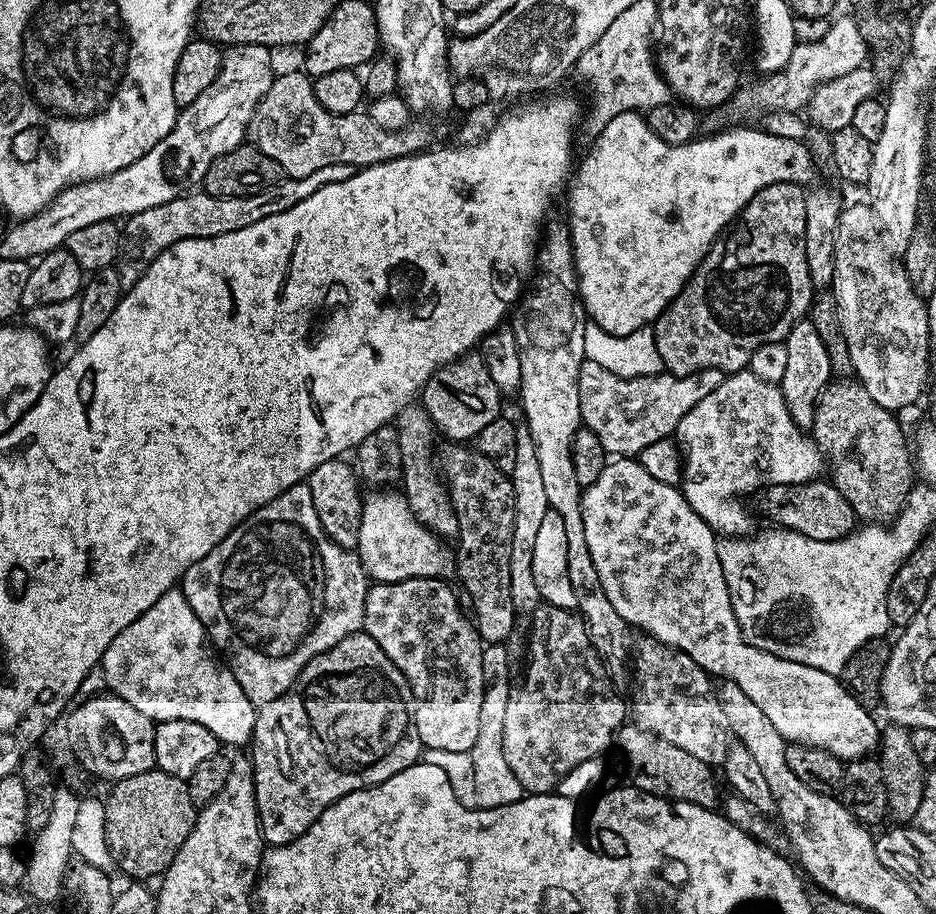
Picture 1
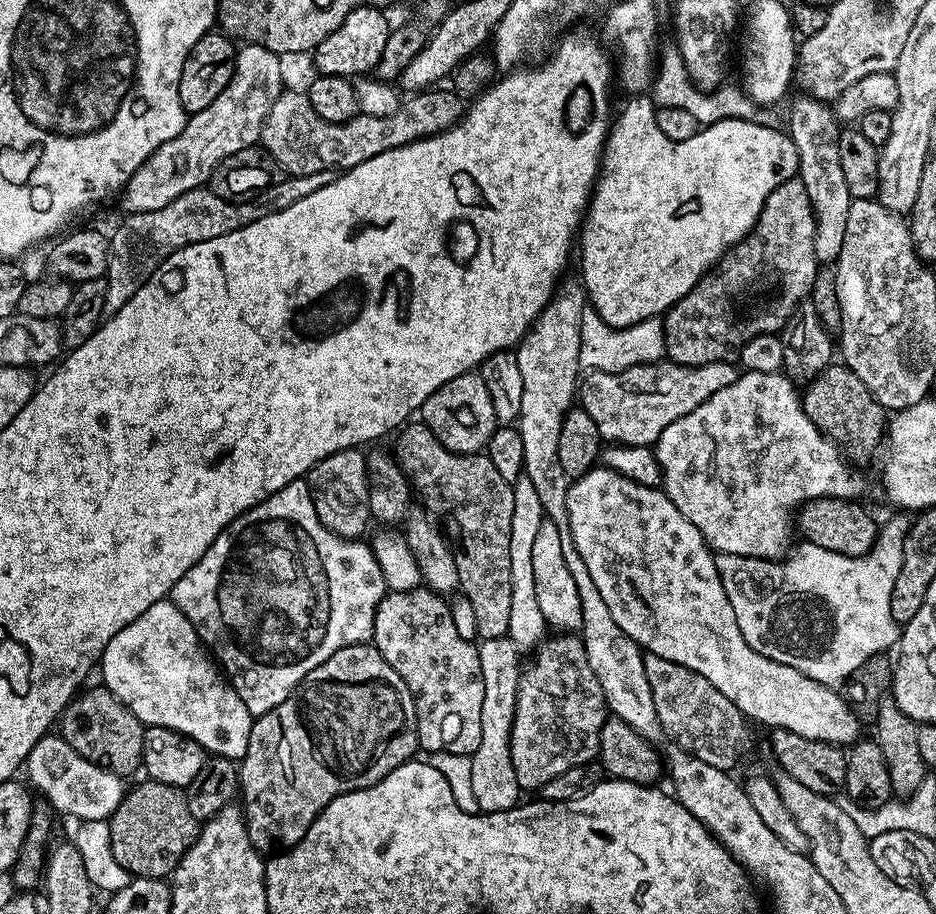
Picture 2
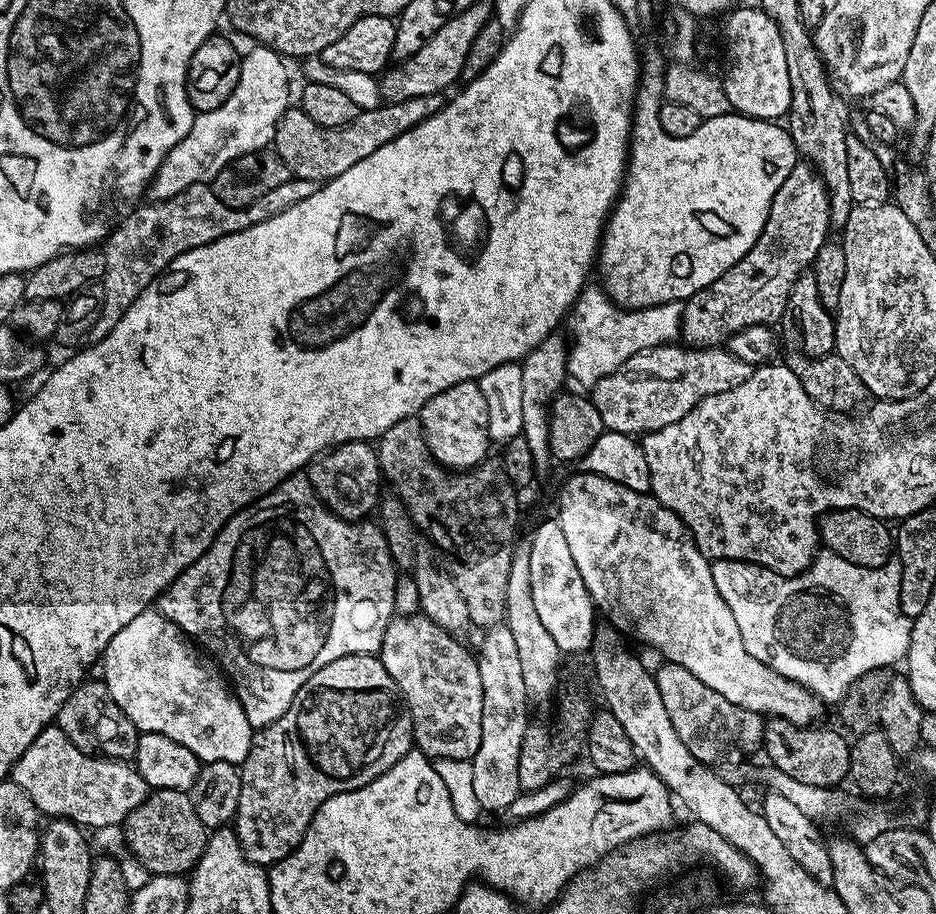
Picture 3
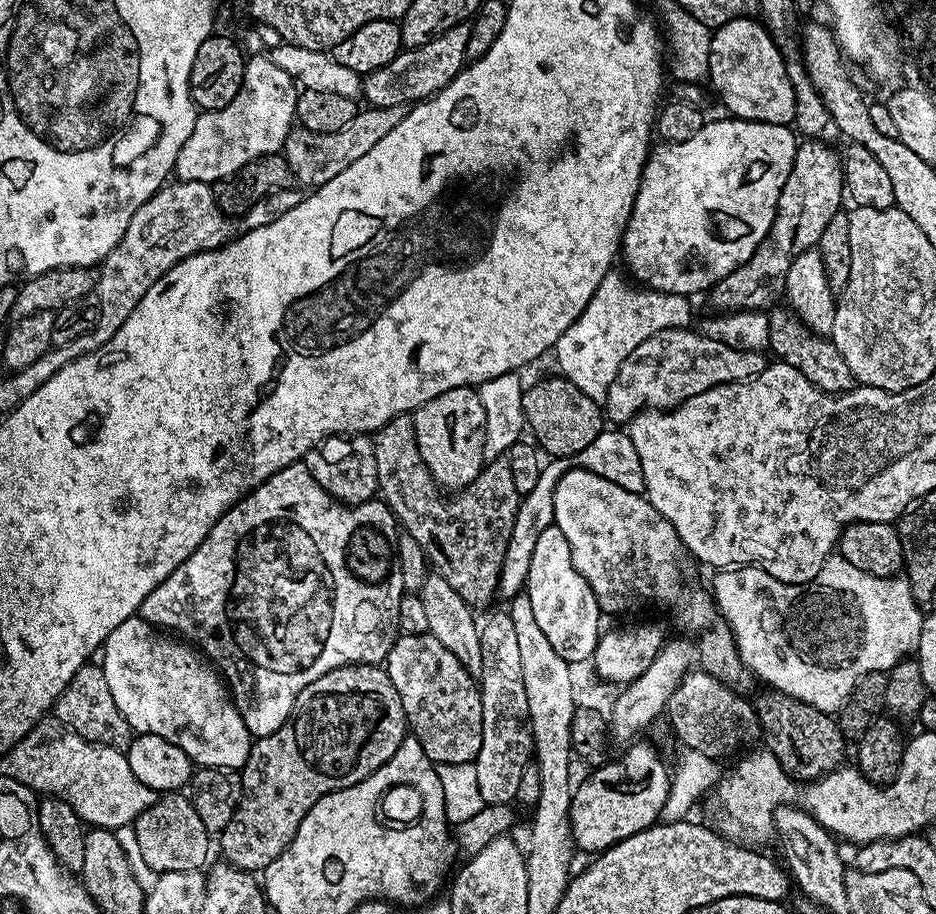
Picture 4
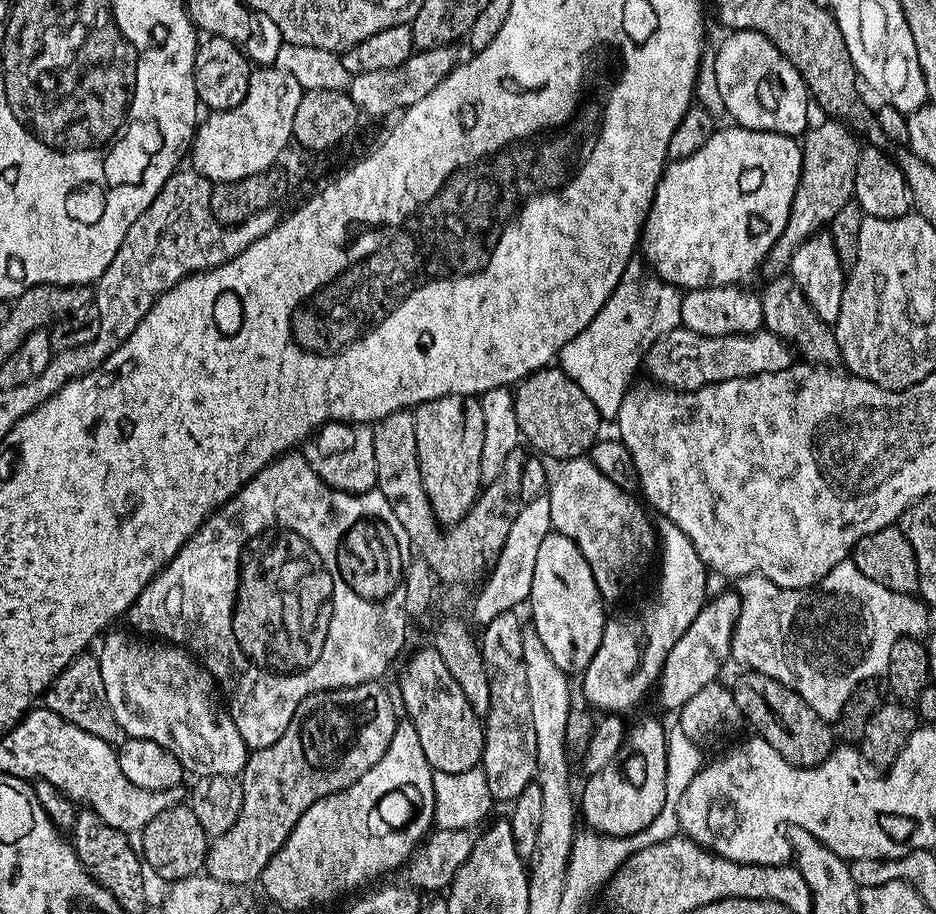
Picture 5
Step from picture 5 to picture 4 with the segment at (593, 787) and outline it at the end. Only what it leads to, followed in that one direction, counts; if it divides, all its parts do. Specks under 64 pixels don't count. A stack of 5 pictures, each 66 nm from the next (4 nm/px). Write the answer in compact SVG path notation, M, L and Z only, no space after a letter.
M635 744L627 749L629 752L621 760L609 759L593 771L596 773L589 780L575 785L572 794L572 839L579 851L581 848L584 852L599 854L611 844L630 838L630 834L638 834L646 828L651 828L661 819L668 797L669 765L666 766L660 761L659 754L650 745Z

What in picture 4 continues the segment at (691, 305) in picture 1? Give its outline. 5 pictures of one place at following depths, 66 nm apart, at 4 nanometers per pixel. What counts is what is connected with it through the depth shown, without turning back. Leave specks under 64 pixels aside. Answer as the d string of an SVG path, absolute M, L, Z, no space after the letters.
M805 139L797 143L796 153L790 166L790 174L782 186L782 194L778 194L778 206L776 217L758 250L754 250L752 257L742 266L738 266L729 276L722 278L710 290L712 304L721 313L729 312L754 312L757 310L768 310L777 303L776 295L779 297L784 290L784 279L790 270L790 262L798 258L798 254L815 249L822 238L822 230L830 223L830 218L841 211L846 200L846 189L844 187L844 169L842 167L842 156L839 151L835 152L832 146L818 139Z

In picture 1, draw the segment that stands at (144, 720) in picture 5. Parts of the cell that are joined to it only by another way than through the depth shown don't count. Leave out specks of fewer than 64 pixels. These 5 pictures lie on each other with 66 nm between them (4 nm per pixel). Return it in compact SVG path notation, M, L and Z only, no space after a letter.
M183 591L162 594L146 614L130 622L130 626L110 642L102 665L108 688L154 722L198 722L198 726L206 726L224 746L247 745L251 741L257 705L246 698L242 686L238 686L238 678L234 678L214 651Z

